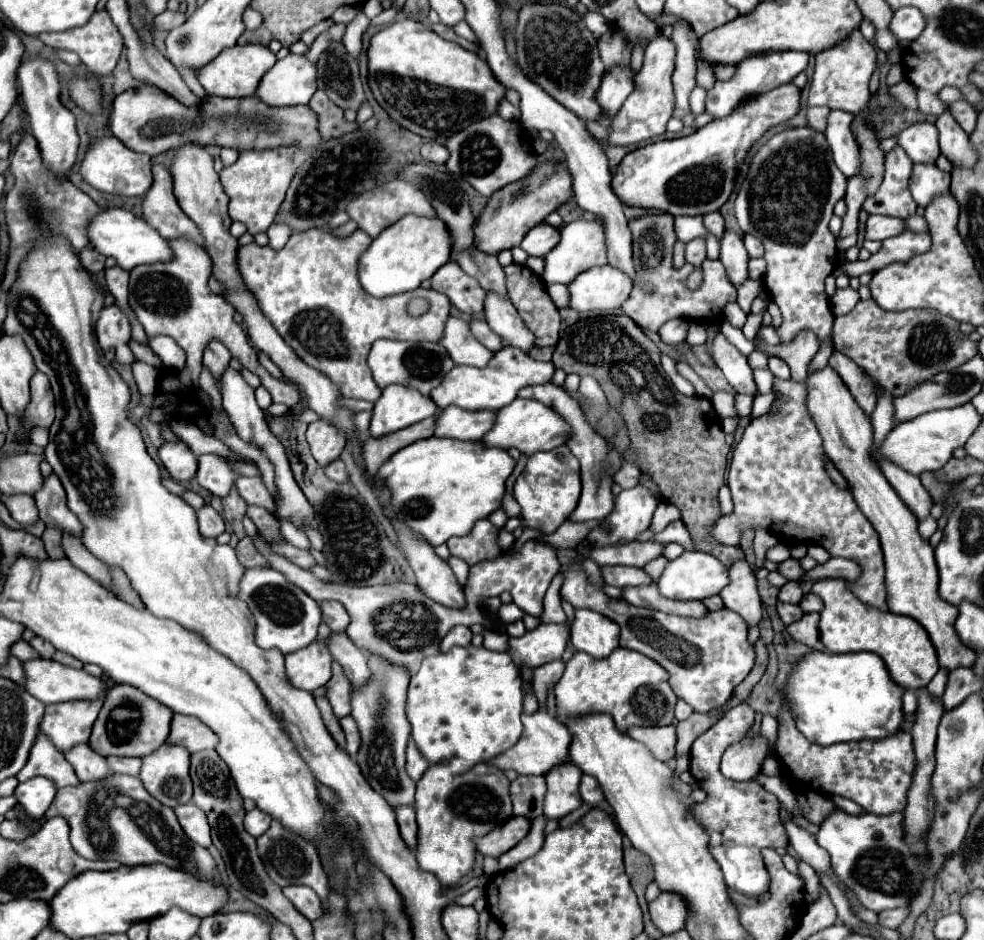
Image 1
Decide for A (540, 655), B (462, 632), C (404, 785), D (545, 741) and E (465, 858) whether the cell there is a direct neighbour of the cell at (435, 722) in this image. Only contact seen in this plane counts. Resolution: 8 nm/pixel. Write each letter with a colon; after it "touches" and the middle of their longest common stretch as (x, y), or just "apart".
A: touches (513, 659)
B: touches (454, 647)
C: touches (405, 707)
D: touches (514, 742)
E: touches (458, 773)

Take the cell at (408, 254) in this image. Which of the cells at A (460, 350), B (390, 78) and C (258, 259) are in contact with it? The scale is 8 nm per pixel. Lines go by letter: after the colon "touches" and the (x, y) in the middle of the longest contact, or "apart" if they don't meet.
A: apart
B: apart
C: touches (366, 290)

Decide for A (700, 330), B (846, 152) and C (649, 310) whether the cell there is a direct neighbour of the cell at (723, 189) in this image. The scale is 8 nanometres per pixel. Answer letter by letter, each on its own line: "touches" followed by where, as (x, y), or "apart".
A: apart
B: apart
C: touches (668, 212)

